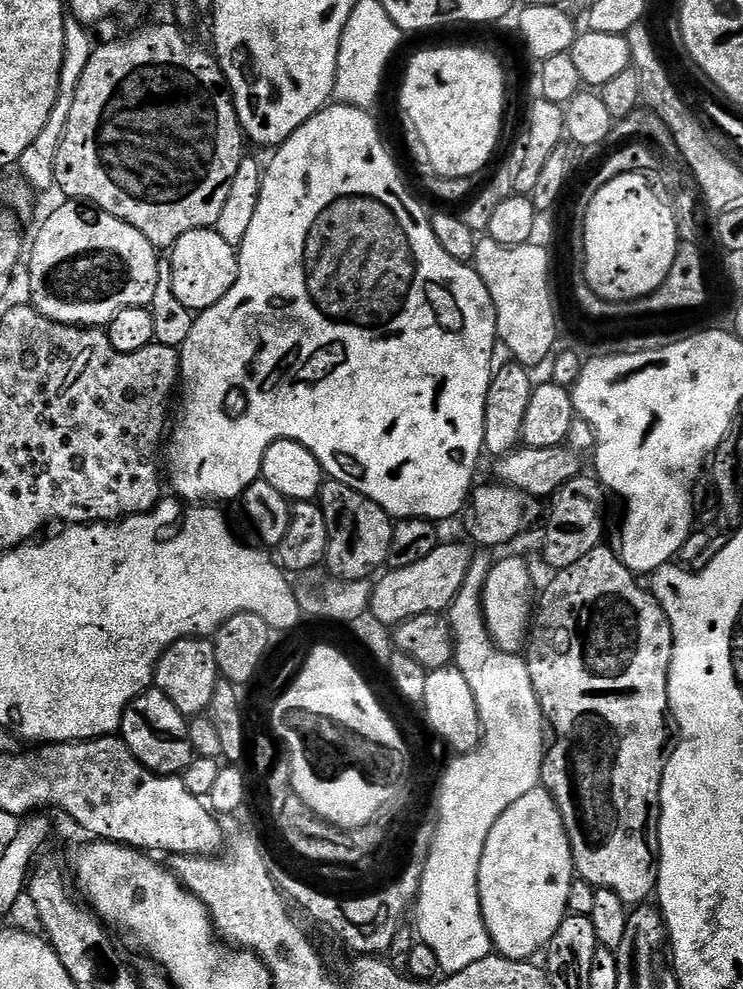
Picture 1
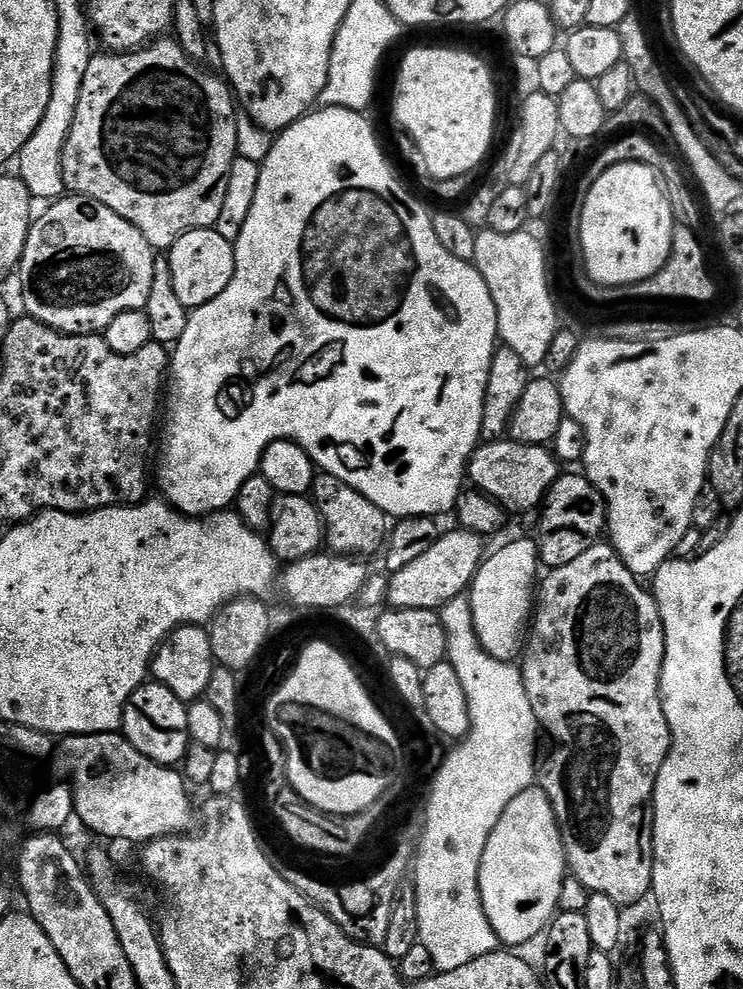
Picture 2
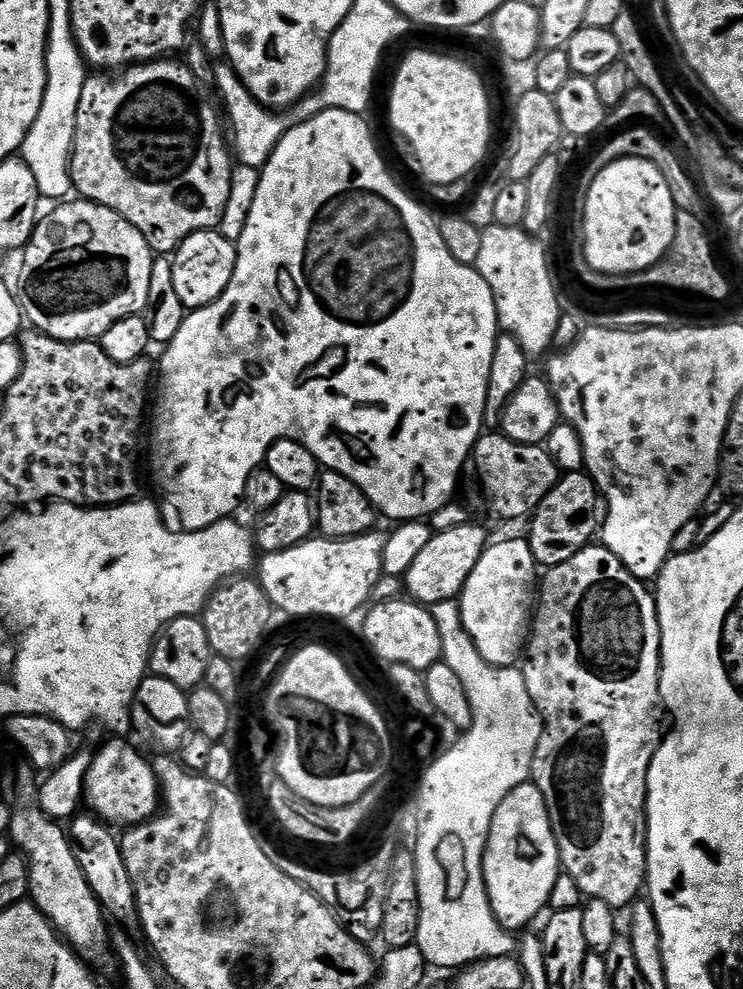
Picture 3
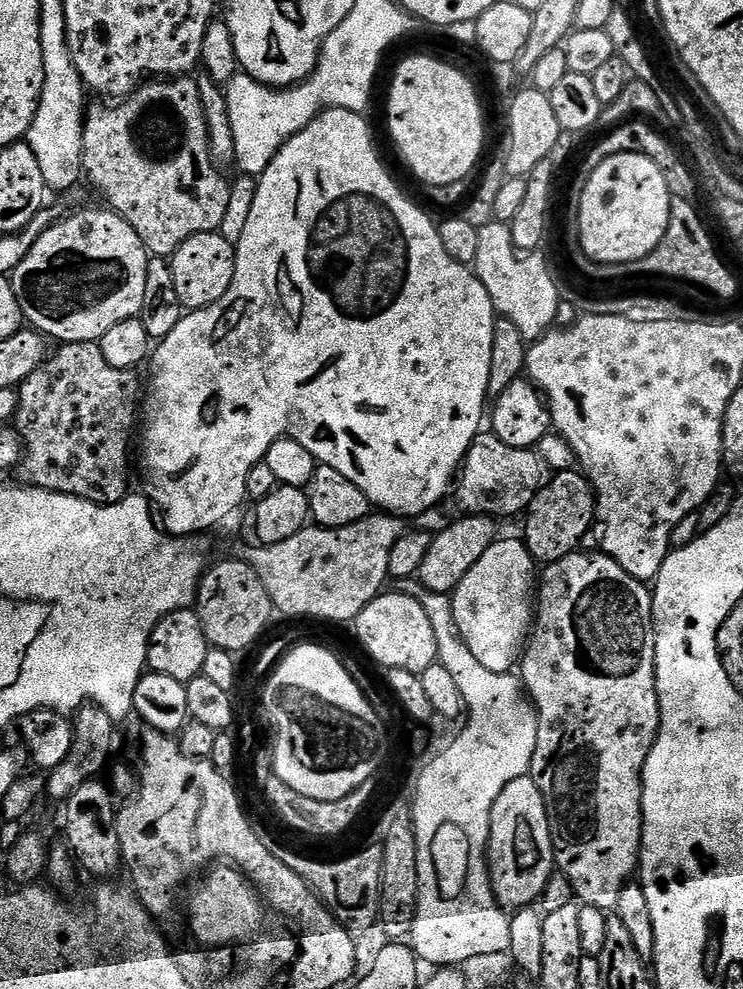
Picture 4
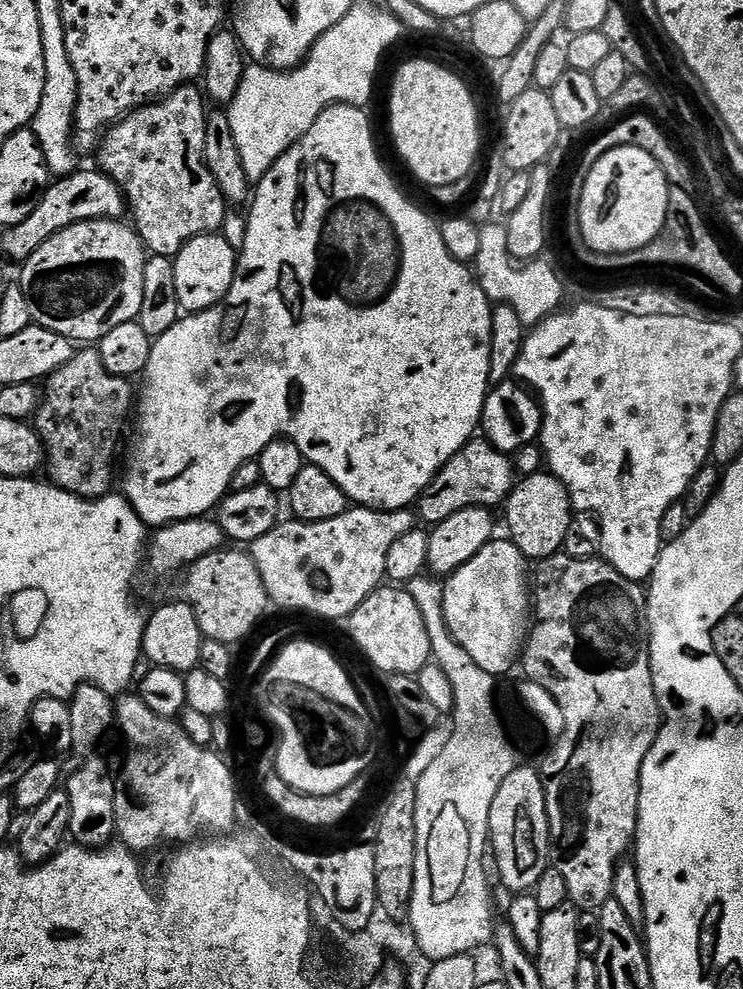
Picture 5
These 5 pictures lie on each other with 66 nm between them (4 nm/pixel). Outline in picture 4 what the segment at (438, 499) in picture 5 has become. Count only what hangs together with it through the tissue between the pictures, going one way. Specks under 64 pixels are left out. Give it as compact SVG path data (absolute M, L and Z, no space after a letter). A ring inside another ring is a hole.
M481 431L464 455L464 463L454 484L456 508L460 511L457 513L493 518L519 517L531 506L532 499L546 483L544 460L538 453L531 448L506 446L506 442L492 435L491 431Z

